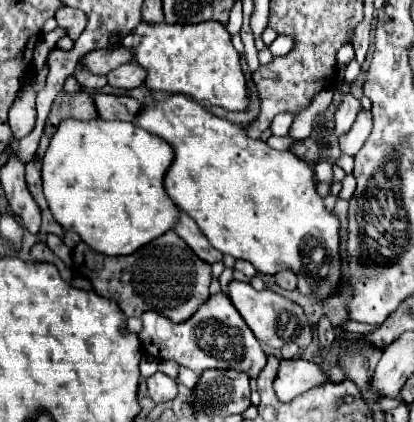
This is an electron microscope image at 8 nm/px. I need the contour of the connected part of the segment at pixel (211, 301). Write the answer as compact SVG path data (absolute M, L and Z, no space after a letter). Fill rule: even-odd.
M222 292L210 296L186 322L174 324L152 310L142 314L142 322L144 330L138 336L144 350L152 358L174 360L196 374L206 368L234 368L246 372L250 378L256 378L258 370L262 370L262 364L266 364L266 352L262 350L260 342Z

